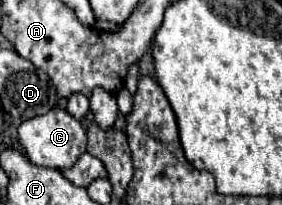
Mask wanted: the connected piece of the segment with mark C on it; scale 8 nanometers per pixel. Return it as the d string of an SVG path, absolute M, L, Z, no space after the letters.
M51 108L43 116L35 116L31 120L21 122L21 126L17 128L17 138L25 150L25 156L35 166L47 166L55 170L73 166L75 160L85 152L85 146L87 146L87 134L81 122L75 120L67 110L61 110L61 108Z

